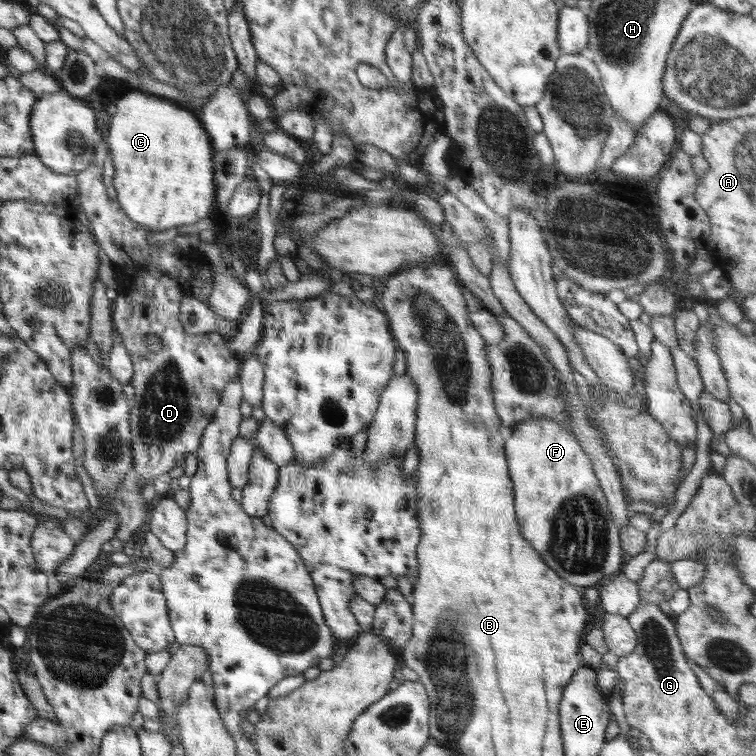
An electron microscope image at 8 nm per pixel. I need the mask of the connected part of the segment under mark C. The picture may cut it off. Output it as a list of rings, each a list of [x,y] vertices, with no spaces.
[[[138,90],[117,100],[106,141],[114,167],[112,185],[125,214],[152,232],[197,224],[214,215],[216,185],[210,140],[201,119],[184,106]]]

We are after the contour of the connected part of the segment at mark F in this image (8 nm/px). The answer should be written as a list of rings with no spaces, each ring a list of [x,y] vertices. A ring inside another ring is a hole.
[[[524,420],[506,434],[506,462],[514,489],[516,520],[524,540],[558,576],[577,587],[594,587],[602,578],[619,574],[626,557],[620,546],[619,529],[614,524],[605,494],[600,489],[589,456],[574,433],[554,420]]]

